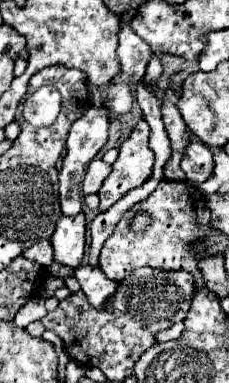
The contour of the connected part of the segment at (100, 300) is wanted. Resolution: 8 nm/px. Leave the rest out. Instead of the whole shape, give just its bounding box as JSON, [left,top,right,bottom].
[73,265,117,307]

